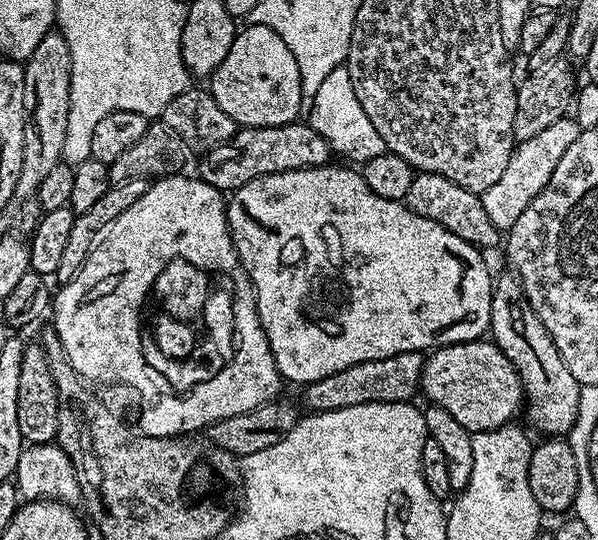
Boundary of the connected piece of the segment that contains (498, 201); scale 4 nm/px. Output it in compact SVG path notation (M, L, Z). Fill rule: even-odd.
M563 118L559 122L551 122L547 130L539 130L535 138L527 138L514 147L511 162L507 162L507 170L503 170L499 182L480 193L483 210L487 210L487 218L491 218L491 222L495 222L497 228L508 230L515 226L519 214L523 214L523 210L527 210L527 206L531 206L534 198L545 189L547 182L551 182L551 174L555 174L559 158L567 154L571 142L575 142L578 131L576 119Z

